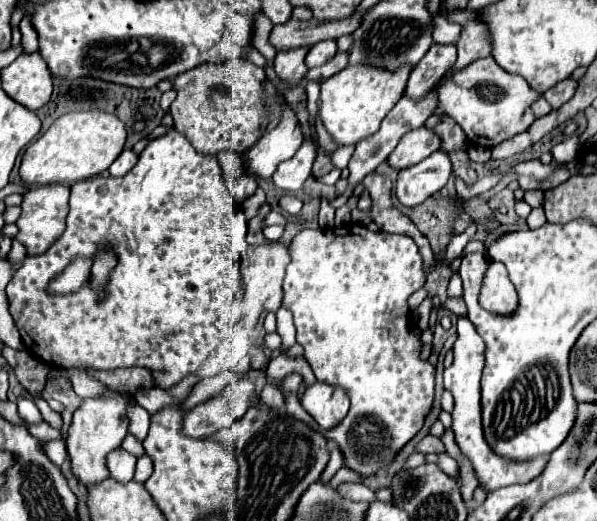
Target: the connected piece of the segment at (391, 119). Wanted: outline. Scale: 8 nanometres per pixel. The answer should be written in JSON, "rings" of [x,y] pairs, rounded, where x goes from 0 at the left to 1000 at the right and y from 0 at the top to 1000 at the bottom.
{"rings":[[[717,179],[714,190],[710,190],[710,194],[700,194],[700,198],[693,198],[690,190],[673,186],[673,190],[660,202],[660,209],[643,225],[637,248],[633,248],[626,259],[606,267],[606,271],[596,278],[596,286],[593,286],[593,294],[590,294],[590,305],[586,305],[586,313],[583,313],[583,324],[586,324],[586,359],[570,376],[553,384],[551,392],[561,401],[575,395],[576,390],[580,390],[580,382],[590,374],[593,355],[603,351],[616,332],[623,332],[640,309],[650,305],[650,298],[660,290],[660,282],[667,278],[667,271],[670,271],[670,263],[673,263],[677,255],[707,244],[707,236],[724,221],[724,213],[727,213],[727,179]]]}

